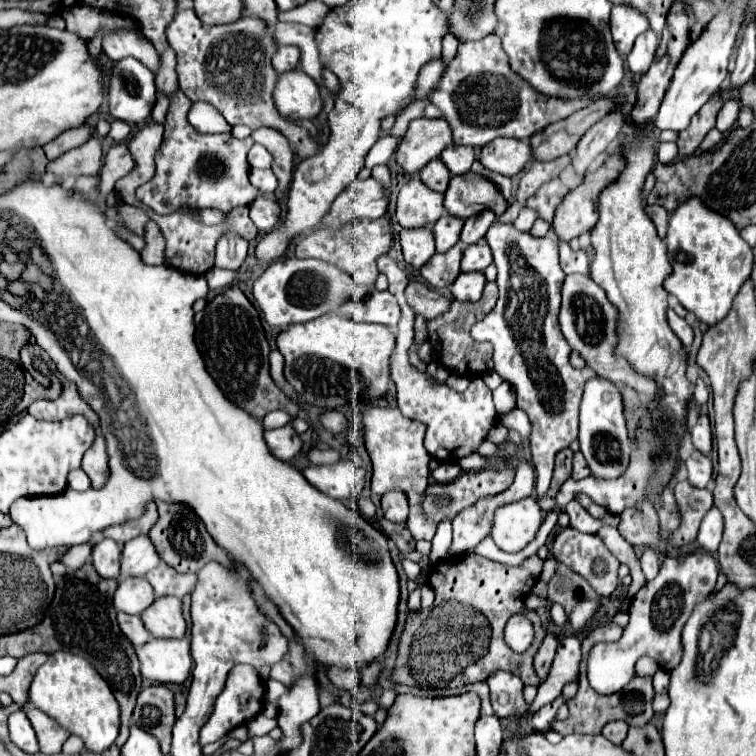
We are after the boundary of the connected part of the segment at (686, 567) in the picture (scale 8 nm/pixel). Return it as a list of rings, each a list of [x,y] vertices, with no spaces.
[[[692,554],[684,562],[666,558],[654,580],[646,582],[630,602],[630,622],[618,642],[596,644],[588,658],[588,680],[598,694],[622,690],[634,676],[634,664],[640,656],[654,658],[664,670],[674,670],[682,658],[680,632],[690,618],[694,604],[702,602],[714,588],[718,564],[710,554]]]

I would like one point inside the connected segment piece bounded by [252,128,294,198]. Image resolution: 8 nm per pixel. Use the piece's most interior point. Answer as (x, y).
(275, 142)

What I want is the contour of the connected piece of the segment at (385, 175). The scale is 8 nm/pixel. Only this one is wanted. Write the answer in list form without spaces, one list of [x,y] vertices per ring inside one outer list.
[[[376,166],[372,168],[372,178],[376,178],[376,182],[382,184],[382,190],[388,194],[390,192],[390,172],[388,172],[388,166]]]

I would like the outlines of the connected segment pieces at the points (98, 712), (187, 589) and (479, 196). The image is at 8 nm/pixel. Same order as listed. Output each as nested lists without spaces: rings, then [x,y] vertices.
[[[54,652],[34,674],[32,686],[28,690],[28,702],[48,716],[56,718],[70,734],[84,740],[86,750],[104,752],[118,736],[120,728],[120,708],[110,690],[110,686],[96,674],[94,666],[76,654]]]
[[[162,562],[158,568],[146,574],[146,580],[152,584],[156,596],[172,594],[172,596],[182,598],[194,590],[196,574],[180,574]]]
[[[474,172],[452,176],[444,198],[444,208],[448,214],[462,220],[482,210],[492,210],[496,216],[502,216],[508,206],[508,200],[500,194],[496,184]]]

